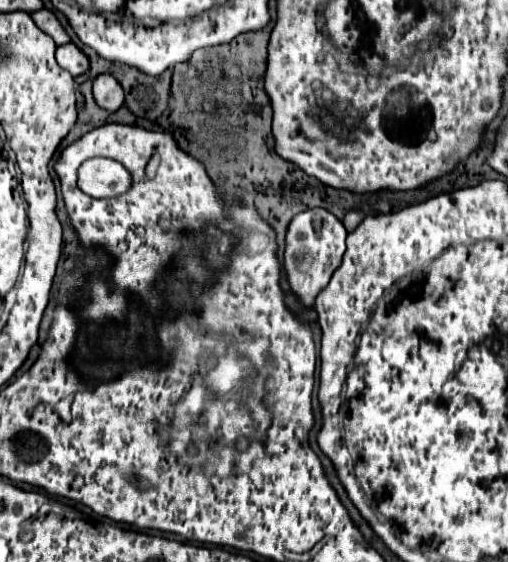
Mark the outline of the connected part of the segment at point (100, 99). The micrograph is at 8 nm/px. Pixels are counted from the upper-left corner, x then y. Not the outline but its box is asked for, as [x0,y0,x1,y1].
[92,74,124,112]

